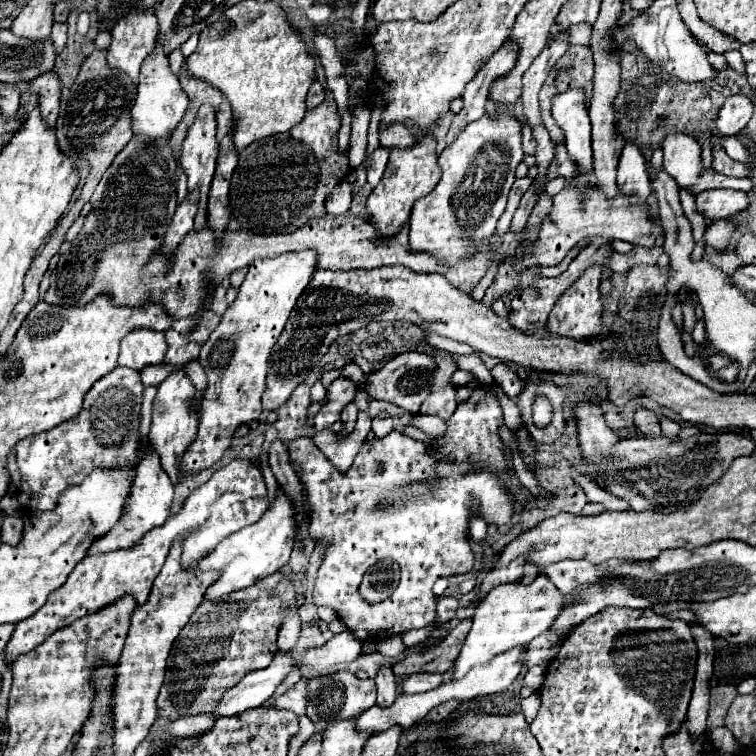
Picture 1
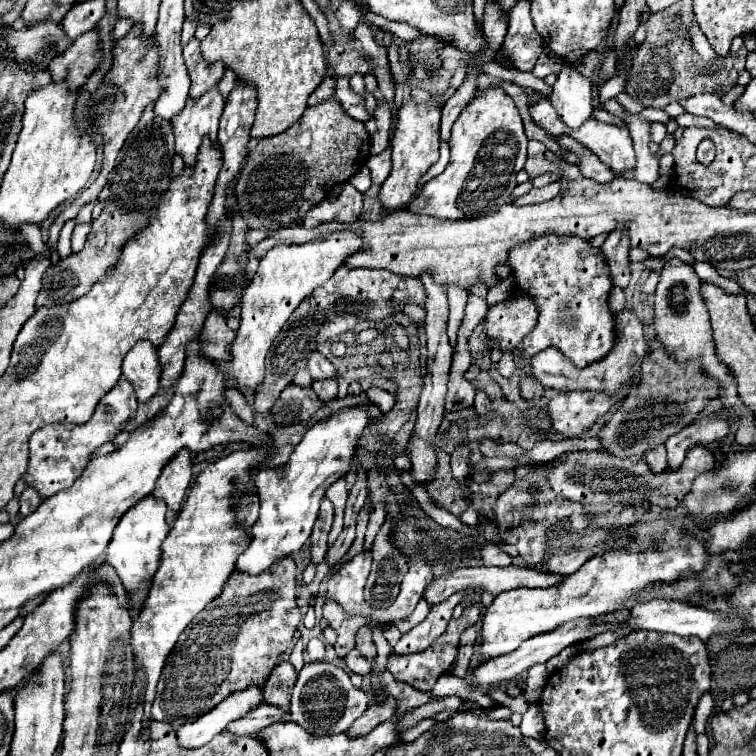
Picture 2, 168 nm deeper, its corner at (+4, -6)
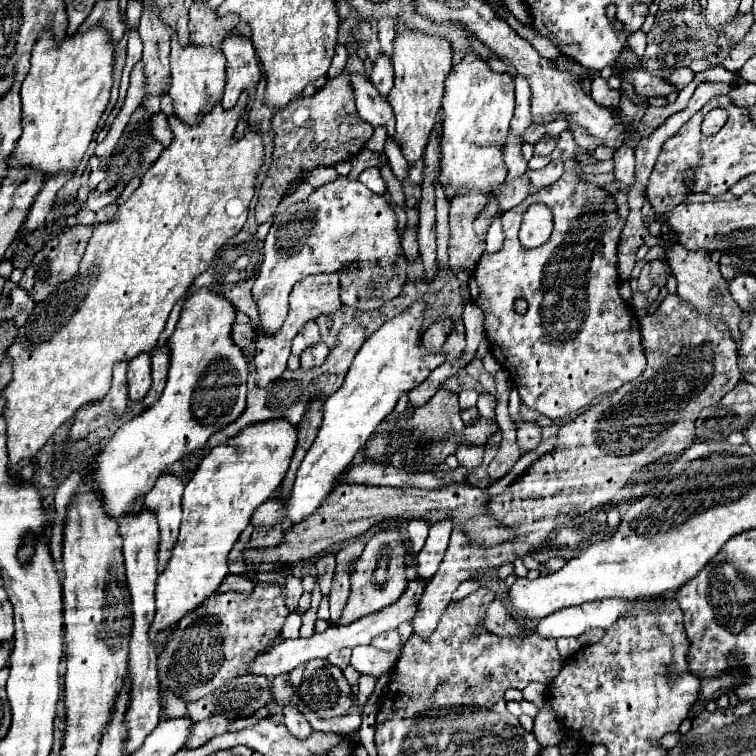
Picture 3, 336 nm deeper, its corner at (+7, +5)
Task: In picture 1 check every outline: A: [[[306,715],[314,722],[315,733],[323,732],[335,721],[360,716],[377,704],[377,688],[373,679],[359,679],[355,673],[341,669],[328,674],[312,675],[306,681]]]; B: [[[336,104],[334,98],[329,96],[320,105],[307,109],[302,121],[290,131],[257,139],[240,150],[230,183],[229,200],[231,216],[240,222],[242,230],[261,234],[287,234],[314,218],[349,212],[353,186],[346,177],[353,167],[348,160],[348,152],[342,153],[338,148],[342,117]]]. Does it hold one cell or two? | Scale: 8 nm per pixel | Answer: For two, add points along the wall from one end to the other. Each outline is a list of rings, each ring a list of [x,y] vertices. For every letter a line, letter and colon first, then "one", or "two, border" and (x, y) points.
A: one
B: two, border (346, 179), (325, 198), (324, 209), (327, 213)

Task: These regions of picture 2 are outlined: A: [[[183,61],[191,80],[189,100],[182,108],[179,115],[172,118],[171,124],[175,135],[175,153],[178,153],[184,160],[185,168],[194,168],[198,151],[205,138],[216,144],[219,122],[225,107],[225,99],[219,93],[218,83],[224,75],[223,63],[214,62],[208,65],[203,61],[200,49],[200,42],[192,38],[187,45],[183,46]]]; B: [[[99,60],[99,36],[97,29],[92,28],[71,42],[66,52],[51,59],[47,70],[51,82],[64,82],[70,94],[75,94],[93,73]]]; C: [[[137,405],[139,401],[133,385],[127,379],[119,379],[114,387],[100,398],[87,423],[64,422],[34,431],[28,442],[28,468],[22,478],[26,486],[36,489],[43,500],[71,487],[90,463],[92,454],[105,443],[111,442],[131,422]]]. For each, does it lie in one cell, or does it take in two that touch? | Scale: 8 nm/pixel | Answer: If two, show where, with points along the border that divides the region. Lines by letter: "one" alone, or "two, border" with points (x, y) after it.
A: two, border (216, 88), (206, 91), (195, 100), (189, 100)
B: one
C: one

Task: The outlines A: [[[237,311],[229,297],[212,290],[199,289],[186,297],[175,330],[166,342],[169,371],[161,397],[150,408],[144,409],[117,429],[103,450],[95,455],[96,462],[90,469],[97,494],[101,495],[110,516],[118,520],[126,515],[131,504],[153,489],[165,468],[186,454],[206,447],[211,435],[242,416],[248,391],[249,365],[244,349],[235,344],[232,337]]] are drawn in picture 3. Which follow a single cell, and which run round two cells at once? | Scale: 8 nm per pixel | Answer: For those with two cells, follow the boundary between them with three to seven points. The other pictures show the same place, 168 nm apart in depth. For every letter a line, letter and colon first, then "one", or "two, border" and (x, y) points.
A: one

